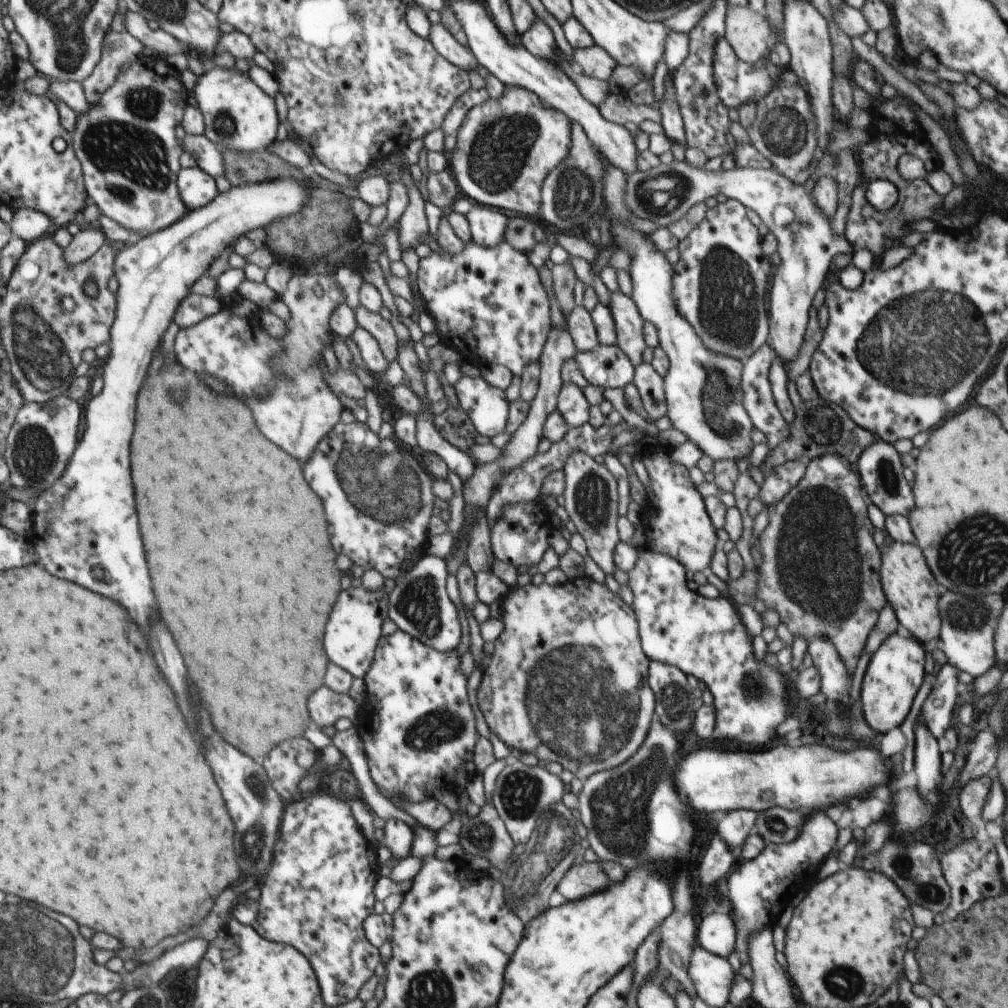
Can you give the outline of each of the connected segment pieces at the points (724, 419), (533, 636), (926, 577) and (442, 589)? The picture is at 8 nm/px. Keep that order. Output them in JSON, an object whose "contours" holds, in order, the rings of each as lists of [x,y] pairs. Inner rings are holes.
{"contours":[[[[608,160],[607,162],[607,169],[605,172],[605,176],[603,177],[603,202],[605,204],[604,210],[599,213],[600,215],[602,213],[606,213],[607,209],[610,210],[612,213],[612,219],[611,219],[611,239],[612,241],[616,241],[617,243],[614,244],[614,246],[617,246],[619,249],[622,249],[630,254],[632,256],[632,267],[630,268],[629,274],[631,276],[632,282],[633,282],[633,297],[632,300],[636,303],[636,306],[638,307],[639,313],[642,315],[642,318],[646,321],[650,321],[654,326],[657,328],[658,334],[659,334],[659,346],[662,347],[666,354],[668,355],[668,358],[670,359],[671,365],[668,371],[668,374],[666,376],[663,376],[664,386],[665,386],[665,397],[667,402],[667,414],[668,418],[670,419],[670,422],[672,423],[672,427],[676,428],[676,430],[680,430],[680,432],[684,432],[686,436],[688,436],[689,440],[692,441],[702,452],[703,454],[707,454],[712,458],[714,462],[716,461],[725,461],[725,460],[733,460],[736,461],[737,459],[746,458],[748,460],[748,456],[752,452],[752,448],[754,444],[752,443],[752,439],[750,439],[750,434],[754,428],[753,422],[751,421],[751,418],[749,417],[749,414],[746,412],[746,409],[743,405],[743,392],[741,391],[741,372],[743,369],[743,361],[727,357],[724,355],[717,355],[716,353],[713,353],[710,351],[705,344],[702,342],[702,339],[697,335],[697,332],[686,322],[685,318],[682,318],[680,314],[678,314],[677,311],[677,302],[674,300],[673,293],[671,292],[672,288],[672,279],[674,276],[674,270],[673,265],[671,265],[668,262],[668,259],[665,257],[664,254],[662,254],[658,249],[656,249],[653,244],[651,243],[651,239],[648,235],[641,233],[639,231],[632,230],[631,228],[625,228],[625,226],[622,226],[622,222],[632,214],[632,212],[629,210],[629,208],[625,205],[625,184],[627,181],[627,176],[625,172],[622,169],[619,169],[618,167],[612,166]]],[[[578,577],[565,583],[550,585],[542,583],[532,585],[526,582],[519,587],[503,590],[498,600],[501,605],[503,631],[494,642],[494,652],[490,664],[483,673],[482,681],[477,688],[477,702],[480,708],[479,716],[483,728],[493,732],[510,749],[517,748],[534,754],[540,760],[559,762],[564,769],[573,772],[581,781],[585,781],[598,771],[608,770],[621,765],[640,748],[648,734],[651,722],[655,716],[655,696],[648,686],[647,676],[649,664],[652,662],[641,647],[637,616],[628,604],[619,596],[615,596],[606,585],[602,585],[590,577]]],[[[894,541],[881,553],[881,567],[878,571],[887,602],[895,610],[899,623],[907,628],[916,640],[929,647],[939,646],[941,616],[939,600],[942,588],[924,560],[921,548],[916,544]]],[[[423,554],[422,559],[418,560],[414,566],[395,582],[395,587],[389,592],[389,618],[396,626],[404,632],[417,638],[422,644],[440,652],[456,651],[460,638],[462,638],[462,626],[458,619],[458,610],[446,593],[446,577],[449,570],[444,559],[434,555]]]]}

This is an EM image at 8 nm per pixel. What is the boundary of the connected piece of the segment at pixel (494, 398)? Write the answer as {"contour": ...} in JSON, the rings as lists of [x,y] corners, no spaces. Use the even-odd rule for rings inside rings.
{"contour":[[[462,376],[453,386],[461,407],[482,436],[492,438],[506,430],[509,402],[505,390],[480,377]]]}

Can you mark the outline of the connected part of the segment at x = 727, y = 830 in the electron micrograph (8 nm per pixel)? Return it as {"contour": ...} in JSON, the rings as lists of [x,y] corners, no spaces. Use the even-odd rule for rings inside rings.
{"contour":[[[738,809],[728,811],[724,817],[718,821],[716,834],[725,840],[727,847],[731,848],[731,853],[738,853],[738,848],[745,843],[749,835],[754,832],[756,811]]]}

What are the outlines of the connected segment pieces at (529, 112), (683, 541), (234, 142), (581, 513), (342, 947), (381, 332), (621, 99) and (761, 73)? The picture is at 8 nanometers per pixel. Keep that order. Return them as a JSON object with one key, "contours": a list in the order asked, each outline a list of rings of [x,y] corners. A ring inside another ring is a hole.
{"contours":[[[[505,86],[501,97],[490,98],[468,111],[458,129],[456,146],[448,157],[449,170],[468,199],[522,216],[538,216],[544,179],[569,155],[571,145],[570,119],[563,112],[548,106],[528,89]]],[[[658,448],[654,453],[642,456],[651,485],[656,495],[656,506],[648,501],[648,516],[644,524],[646,541],[644,548],[664,553],[675,558],[684,568],[692,572],[706,570],[715,553],[717,528],[709,519],[703,497],[696,489],[689,470],[674,464],[670,453]]],[[[214,67],[197,76],[194,87],[198,108],[205,120],[205,134],[219,150],[234,149],[242,152],[266,150],[276,139],[278,113],[274,97],[258,88],[250,75],[231,68]]],[[[573,452],[563,466],[565,509],[574,522],[577,532],[587,544],[587,551],[592,560],[605,572],[613,576],[616,565],[614,549],[621,541],[618,529],[618,487],[616,477],[604,464],[596,462],[594,457],[585,452]]],[[[312,794],[312,796],[308,796],[308,798],[304,798],[303,800],[292,801],[286,806],[281,820],[281,830],[276,843],[276,852],[274,852],[274,864],[272,864],[270,872],[266,872],[266,878],[262,879],[260,884],[261,894],[255,904],[256,917],[252,925],[261,933],[263,939],[274,941],[275,943],[284,943],[291,947],[294,946],[296,950],[299,950],[306,956],[316,973],[321,995],[326,1006],[337,1007],[340,1004],[354,1000],[358,996],[362,985],[366,984],[366,981],[370,980],[370,977],[374,976],[374,968],[381,962],[378,948],[366,938],[363,927],[366,917],[374,912],[375,894],[373,892],[376,881],[380,876],[380,869],[381,866],[377,859],[377,851],[363,835],[361,828],[352,815],[352,811],[350,811],[348,802],[338,800],[338,798],[329,796],[328,794]]],[[[362,305],[357,306],[354,312],[358,326],[374,336],[389,364],[394,362],[398,356],[399,345],[390,321],[387,321],[379,312],[370,312]]],[[[609,94],[608,98],[598,107],[604,120],[624,125],[626,122],[640,124],[646,120],[661,122],[661,112],[657,105],[635,105],[627,97]]],[[[724,38],[718,39],[717,43],[715,44],[715,55],[713,60],[714,80],[717,86],[718,96],[722,99],[722,102],[727,109],[735,108],[738,110],[746,103],[757,104],[759,100],[762,100],[768,93],[775,90],[775,85],[779,84],[784,68],[788,68],[788,66],[781,67],[776,65],[772,63],[768,57],[765,60],[765,64],[758,62],[757,64],[751,65],[750,63],[744,62],[738,58],[738,55],[734,52],[734,49]]]]}

